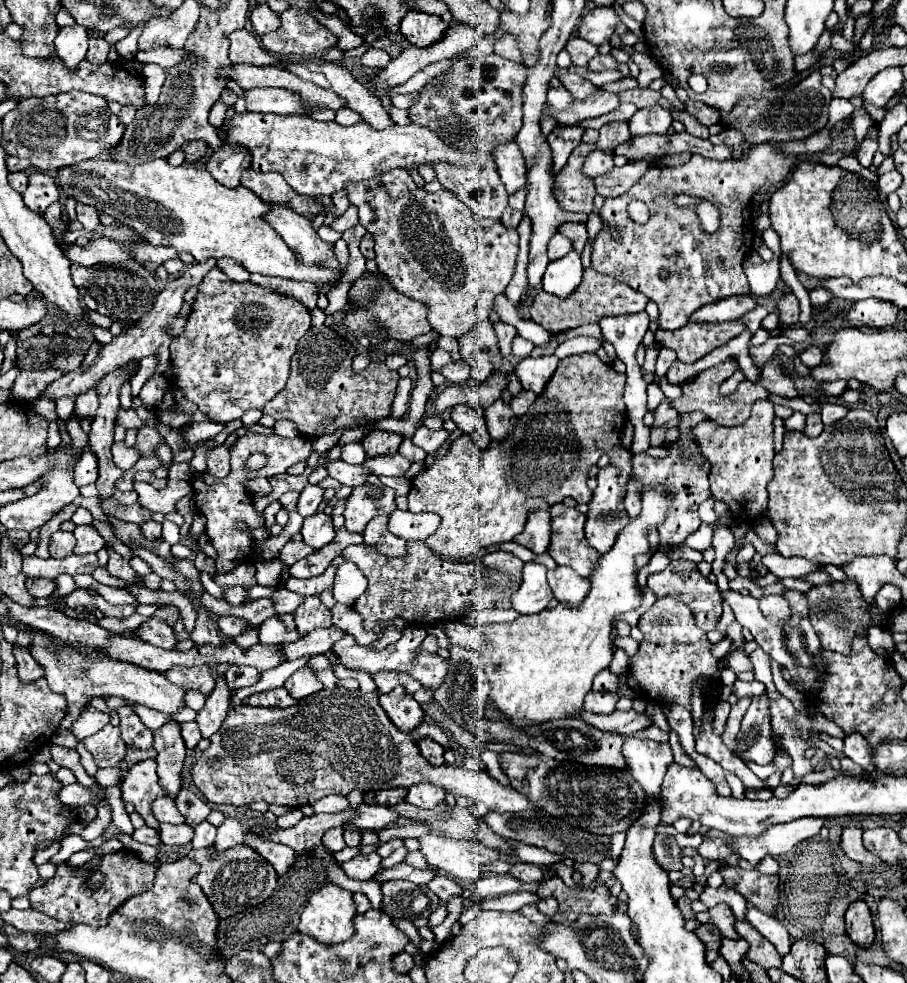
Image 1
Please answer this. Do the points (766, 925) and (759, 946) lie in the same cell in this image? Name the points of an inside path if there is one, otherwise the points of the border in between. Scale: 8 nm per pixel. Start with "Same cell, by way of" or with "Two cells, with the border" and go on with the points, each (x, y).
Two cells, with the border (747, 921), (766, 940), (774, 944), (778, 954), (782, 957)

